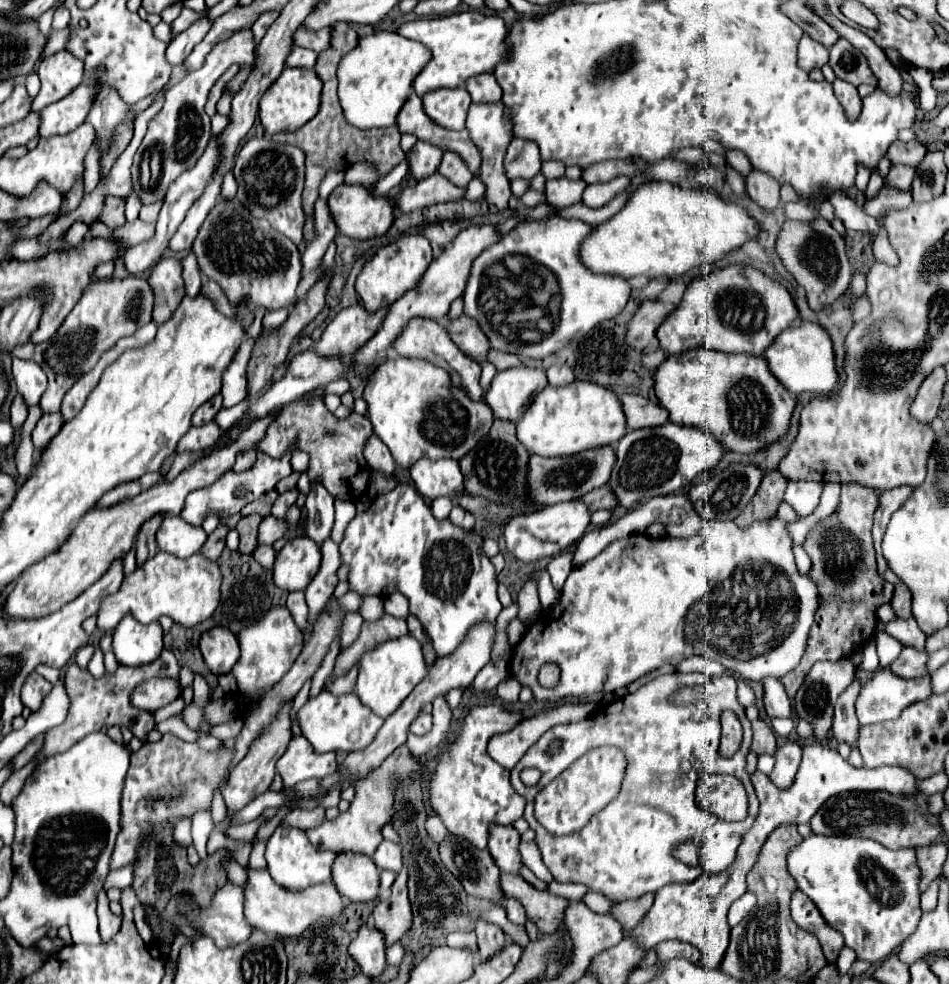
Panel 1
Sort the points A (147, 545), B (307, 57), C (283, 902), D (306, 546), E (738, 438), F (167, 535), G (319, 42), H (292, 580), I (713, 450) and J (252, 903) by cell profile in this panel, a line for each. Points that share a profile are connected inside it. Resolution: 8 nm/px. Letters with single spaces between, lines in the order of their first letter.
A
B
C J
D H
E
F
G
I

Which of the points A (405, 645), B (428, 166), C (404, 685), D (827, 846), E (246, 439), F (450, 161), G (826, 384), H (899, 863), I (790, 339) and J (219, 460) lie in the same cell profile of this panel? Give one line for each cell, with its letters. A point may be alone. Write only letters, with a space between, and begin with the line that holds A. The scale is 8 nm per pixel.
A C
B
D H
E J
F
G I

